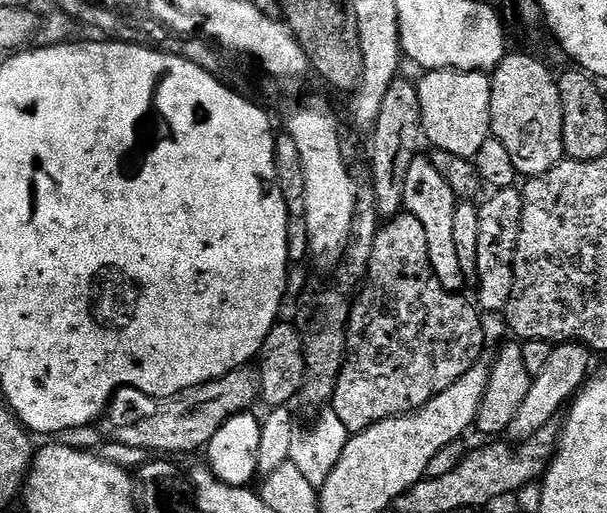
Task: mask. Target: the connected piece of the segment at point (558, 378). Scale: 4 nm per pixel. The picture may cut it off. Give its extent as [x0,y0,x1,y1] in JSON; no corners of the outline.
[507,343,590,440]

